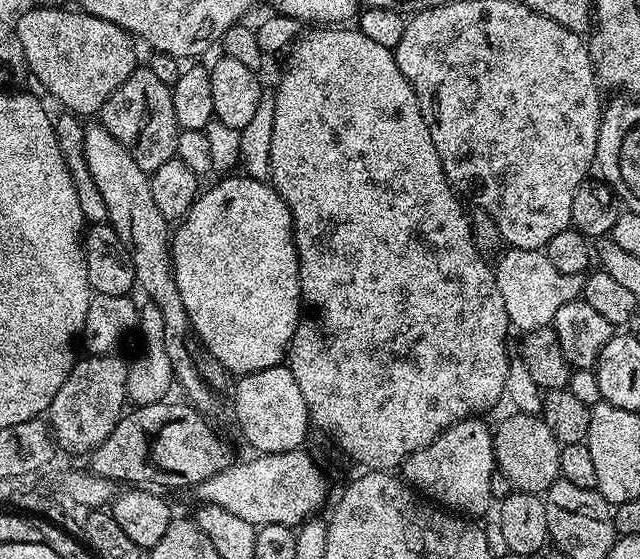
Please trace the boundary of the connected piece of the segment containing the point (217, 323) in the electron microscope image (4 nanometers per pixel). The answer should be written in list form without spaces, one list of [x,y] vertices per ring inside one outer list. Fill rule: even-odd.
[[[223,178],[219,184],[219,188],[211,188],[195,197],[195,204],[184,219],[178,221],[177,227],[174,229],[171,238],[171,266],[175,274],[175,285],[177,290],[181,290],[181,302],[185,302],[185,310],[188,316],[198,318],[202,314],[203,308],[195,301],[195,296],[211,296],[211,300],[215,303],[215,308],[219,313],[212,320],[207,320],[203,324],[203,332],[207,336],[212,336],[215,340],[208,339],[206,346],[210,352],[218,358],[231,374],[246,374],[248,372],[256,372],[257,370],[265,370],[272,365],[279,366],[284,363],[283,355],[286,354],[286,344],[294,338],[295,334],[291,331],[291,324],[295,324],[299,320],[299,308],[301,309],[301,297],[299,294],[299,259],[297,258],[297,250],[295,245],[295,234],[291,227],[291,212],[283,204],[280,196],[276,196],[274,188],[270,186],[261,186],[260,181],[248,178],[240,178],[241,180],[227,180],[231,178]],[[223,332],[231,340],[219,340],[223,336]],[[259,343],[267,344],[267,356],[270,360],[265,360],[261,356],[242,356],[239,353],[239,344],[243,348],[255,348]]]

